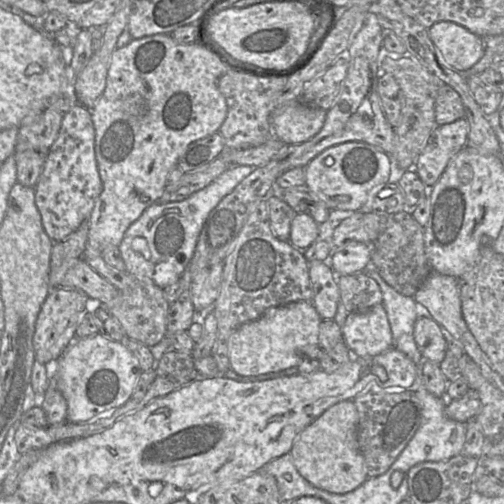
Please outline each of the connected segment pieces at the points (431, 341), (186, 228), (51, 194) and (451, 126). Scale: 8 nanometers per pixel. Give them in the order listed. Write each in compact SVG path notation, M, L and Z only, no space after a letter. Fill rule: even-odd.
M421 312L414 324L414 339L424 360L440 364L445 358L445 332L425 313Z
M249 165L228 168L208 186L184 200L156 202L146 208L141 216L129 226L119 245L126 266L125 271L135 279L150 279L163 289L178 281L194 254L201 229L212 210L245 177L252 173L254 168ZM135 237L146 239L150 250L149 259L133 250L132 241Z
M76 104L64 113L57 137L46 155L34 186L35 204L41 215L43 228L53 242L65 239L90 217L102 190L95 158L94 137L90 109Z
M462 117L452 123L438 125L428 139L412 169L427 188L432 188L450 159L467 146L469 123Z

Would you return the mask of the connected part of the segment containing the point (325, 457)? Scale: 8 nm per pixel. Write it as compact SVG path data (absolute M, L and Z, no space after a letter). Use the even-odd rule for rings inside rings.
M352 400L341 401L327 409L298 436L290 451L293 464L313 486L336 494L349 493L367 479L367 467L357 433L357 408Z

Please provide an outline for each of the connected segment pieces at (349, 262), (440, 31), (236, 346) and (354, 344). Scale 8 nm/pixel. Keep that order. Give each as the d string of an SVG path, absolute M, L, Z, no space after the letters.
M352 241L344 247L335 248L328 262L336 275L364 272L371 266L373 244Z
M436 22L428 33L446 65L456 71L470 69L482 55L481 37L454 22Z
M300 300L268 308L256 320L240 325L229 337L230 369L241 376L256 376L298 367L306 358L304 347L318 341L322 318L310 301Z
M382 304L363 312L350 312L341 331L353 358L373 357L393 347L391 328Z

